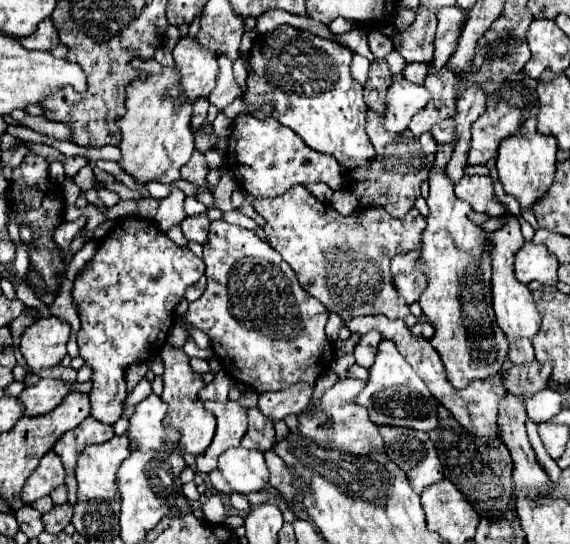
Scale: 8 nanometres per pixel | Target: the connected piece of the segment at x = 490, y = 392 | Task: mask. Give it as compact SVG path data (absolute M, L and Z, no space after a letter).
M354 316L354 318L346 318L344 326L350 332L356 332L360 336L364 336L370 330L378 330L382 334L384 340L392 340L396 342L398 350L402 352L402 356L406 358L406 362L414 368L414 372L426 382L426 386L430 388L432 396L458 420L458 424L468 430L470 434L478 436L488 448L492 446L494 438L500 438L500 430L498 430L498 412L500 412L500 402L506 398L506 390L502 388L502 382L498 380L498 376L494 378L486 378L486 380L474 380L470 382L464 390L454 388L448 378L446 378L446 368L438 356L438 352L430 346L430 342L422 336L416 336L408 330L406 322L402 320L388 320L386 316Z

